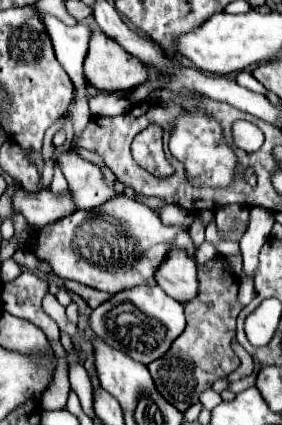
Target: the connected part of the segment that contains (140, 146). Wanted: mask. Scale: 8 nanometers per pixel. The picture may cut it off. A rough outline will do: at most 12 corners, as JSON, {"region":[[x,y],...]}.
{"region":[[153,124],[133,142],[133,160],[167,178],[175,168],[163,152],[163,130]]}

